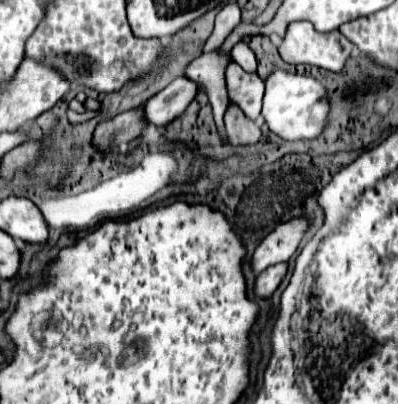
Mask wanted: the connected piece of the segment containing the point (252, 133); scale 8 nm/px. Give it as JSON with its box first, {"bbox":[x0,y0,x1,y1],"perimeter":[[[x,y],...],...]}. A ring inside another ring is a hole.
{"bbox":[224,104,262,146],"perimeter":[[[236,104],[228,106],[224,122],[226,122],[228,140],[232,146],[248,146],[248,144],[258,144],[262,140],[262,132],[258,124],[248,120]]]}

